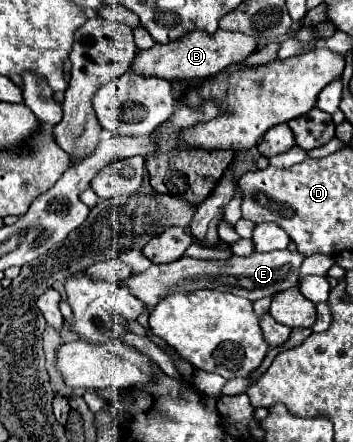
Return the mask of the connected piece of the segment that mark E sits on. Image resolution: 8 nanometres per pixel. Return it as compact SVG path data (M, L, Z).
M271 251L271 253L253 253L249 257L231 257L225 261L201 261L183 255L179 261L171 261L167 265L151 265L145 273L131 275L127 281L123 281L131 293L141 299L145 305L155 307L163 297L171 293L189 293L197 289L217 289L217 291L229 291L239 297L245 297L249 301L257 301L267 295L275 295L283 289L289 289L297 285L299 267L303 263L301 253L291 251Z

